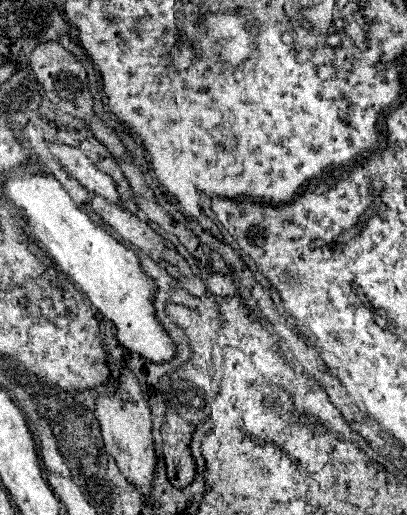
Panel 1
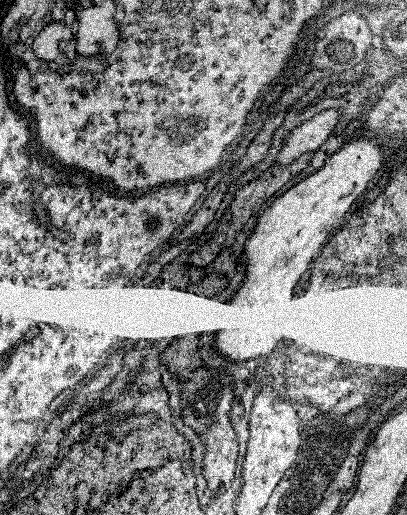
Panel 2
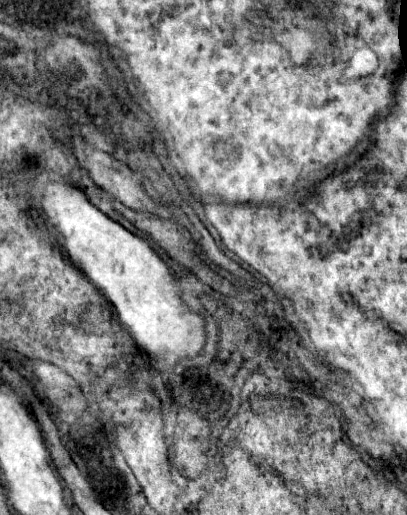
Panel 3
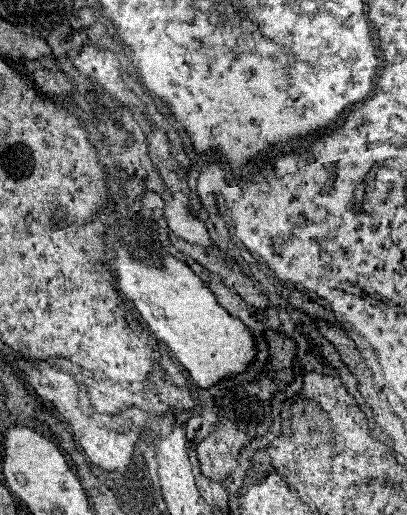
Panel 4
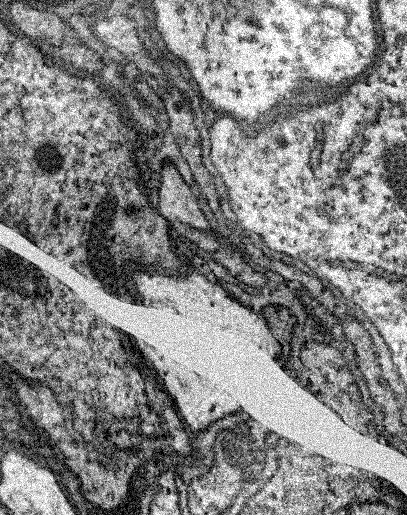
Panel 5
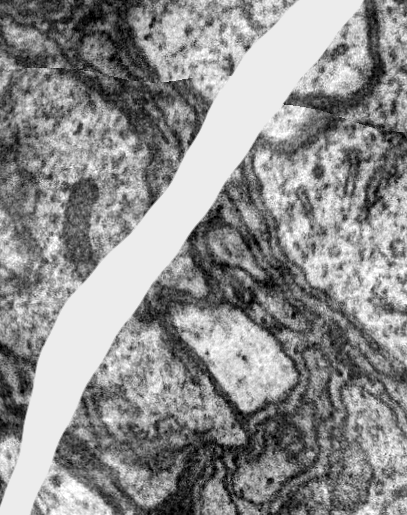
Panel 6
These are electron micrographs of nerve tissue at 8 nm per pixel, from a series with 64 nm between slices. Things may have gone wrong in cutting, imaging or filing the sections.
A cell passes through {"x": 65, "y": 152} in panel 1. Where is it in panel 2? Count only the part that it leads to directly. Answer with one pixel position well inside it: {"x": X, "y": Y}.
{"x": 308, "y": 137}

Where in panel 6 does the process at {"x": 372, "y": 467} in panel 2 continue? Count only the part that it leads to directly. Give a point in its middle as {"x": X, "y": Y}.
{"x": 79, "y": 511}

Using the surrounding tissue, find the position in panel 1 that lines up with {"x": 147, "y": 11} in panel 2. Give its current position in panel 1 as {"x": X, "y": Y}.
{"x": 260, "y": 6}

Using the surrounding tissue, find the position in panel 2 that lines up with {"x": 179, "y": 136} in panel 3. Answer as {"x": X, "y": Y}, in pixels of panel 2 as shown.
{"x": 231, "y": 108}

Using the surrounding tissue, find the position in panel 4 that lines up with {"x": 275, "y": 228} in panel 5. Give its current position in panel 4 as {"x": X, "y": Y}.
{"x": 287, "y": 251}

